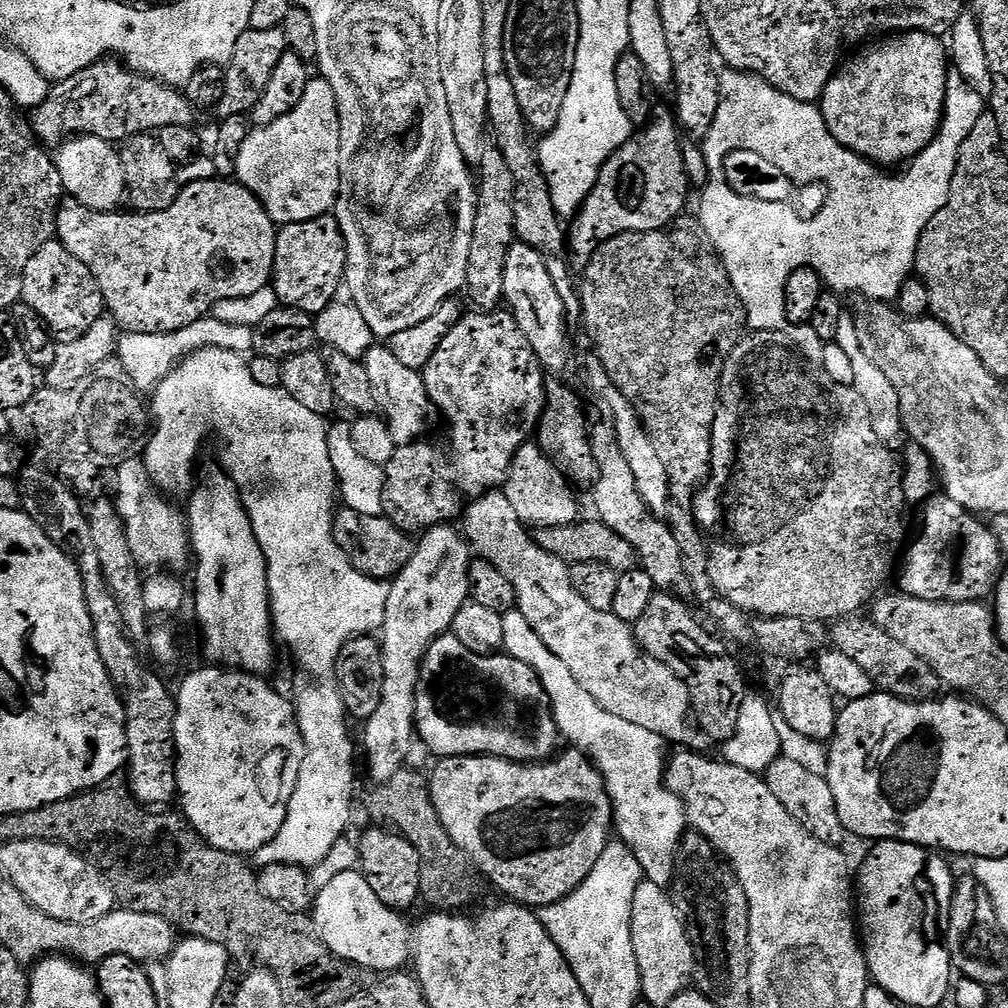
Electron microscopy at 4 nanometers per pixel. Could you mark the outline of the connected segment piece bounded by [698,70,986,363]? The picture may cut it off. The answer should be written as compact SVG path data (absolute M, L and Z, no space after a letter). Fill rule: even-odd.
M728 70L723 73L722 92L724 97L714 118L714 126L706 137L708 193L700 204L698 219L708 231L710 242L716 248L720 261L732 279L738 298L744 304L748 315L748 328L757 332L783 333L791 329L791 343L812 363L819 363L822 358L822 339L816 328L811 323L792 326L788 320L785 290L789 274L795 268L814 268L819 271L829 289L845 288L848 292L858 292L866 296L864 298L872 302L895 301L904 283L913 275L922 230L926 230L930 218L934 218L934 214L938 214L938 210L946 206L954 170L960 157L960 147L962 142L966 142L974 122L978 122L978 118L986 111L985 97L979 96L958 74L949 75L944 118L940 121L940 130L936 137L930 142L930 146L926 146L926 150L919 152L910 161L901 176L884 176L883 167L838 143L834 134L830 134L824 115L815 103L787 96L785 92L769 84L764 77L743 70ZM744 146L772 156L782 166L792 166L796 170L804 168L804 172L800 174L806 176L810 172L826 170L822 174L830 178L834 186L834 196L832 204L828 204L828 214L820 218L820 226L800 226L796 224L796 220L790 226L782 218L762 218L766 214L754 214L756 206L752 196L734 196L732 192L728 192L728 188L720 188L720 156L730 156L736 148Z

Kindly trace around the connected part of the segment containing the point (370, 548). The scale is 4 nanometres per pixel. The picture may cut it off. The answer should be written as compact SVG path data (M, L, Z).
M341 507L334 516L334 531L338 546L348 556L348 561L364 576L385 582L391 581L410 562L416 544L413 537L393 524L387 516L371 516L357 510Z

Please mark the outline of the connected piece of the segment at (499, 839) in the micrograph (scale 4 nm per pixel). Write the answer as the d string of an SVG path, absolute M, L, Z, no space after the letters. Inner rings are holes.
M569 747L568 752L561 751L555 758L549 758L543 762L520 764L517 760L503 760L501 756L446 756L437 759L436 769L428 780L428 789L432 795L434 808L438 810L438 818L442 826L446 826L446 834L468 855L469 860L480 869L481 874L489 881L496 883L500 892L505 892L509 901L525 905L533 910L545 908L547 904L558 902L566 898L575 888L582 886L594 870L594 862L602 858L602 850L610 842L614 832L614 821L612 819L612 799L608 797L608 791L604 785L604 779L599 768L592 763L586 752Z

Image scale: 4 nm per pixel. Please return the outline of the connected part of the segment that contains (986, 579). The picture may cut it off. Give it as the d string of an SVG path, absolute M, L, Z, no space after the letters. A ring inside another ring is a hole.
M943 494L933 495L922 511L924 525L904 560L903 595L947 604L987 601L1006 572L1006 553L1001 550L991 527L979 515L967 512Z

